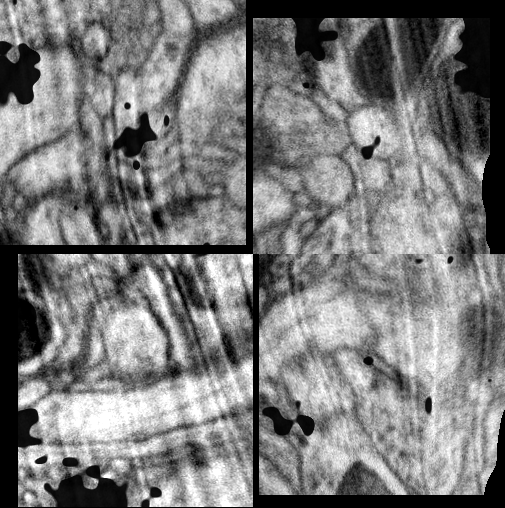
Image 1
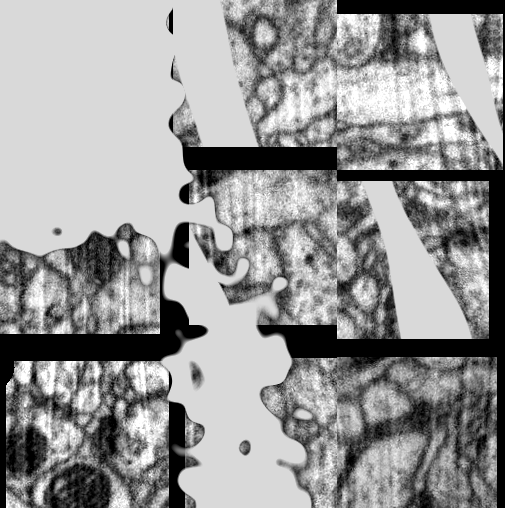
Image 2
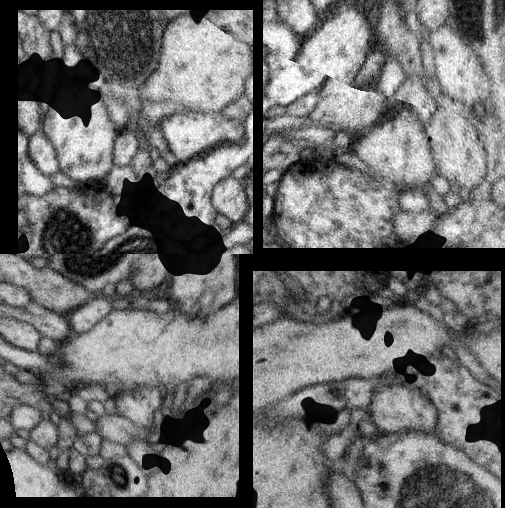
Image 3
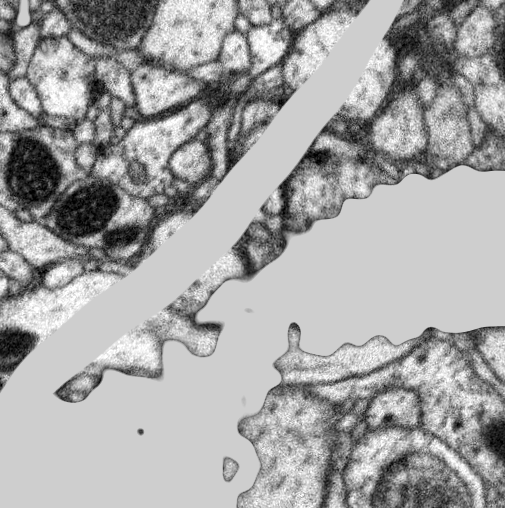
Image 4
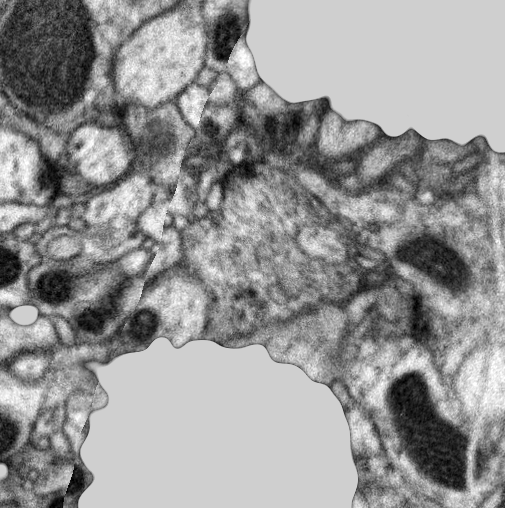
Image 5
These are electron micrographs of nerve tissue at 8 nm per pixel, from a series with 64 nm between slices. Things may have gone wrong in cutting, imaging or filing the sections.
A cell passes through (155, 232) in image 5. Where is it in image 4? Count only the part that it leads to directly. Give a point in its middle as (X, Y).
(190, 161)

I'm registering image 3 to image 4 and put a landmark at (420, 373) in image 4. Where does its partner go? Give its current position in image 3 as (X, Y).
(426, 386)

